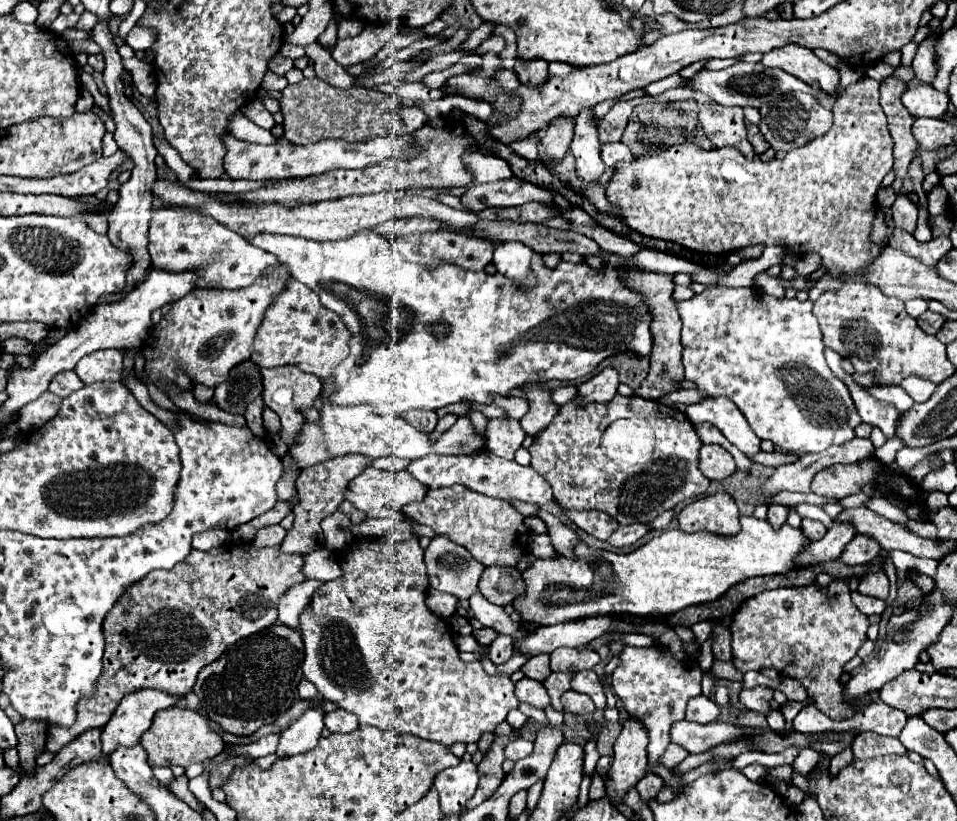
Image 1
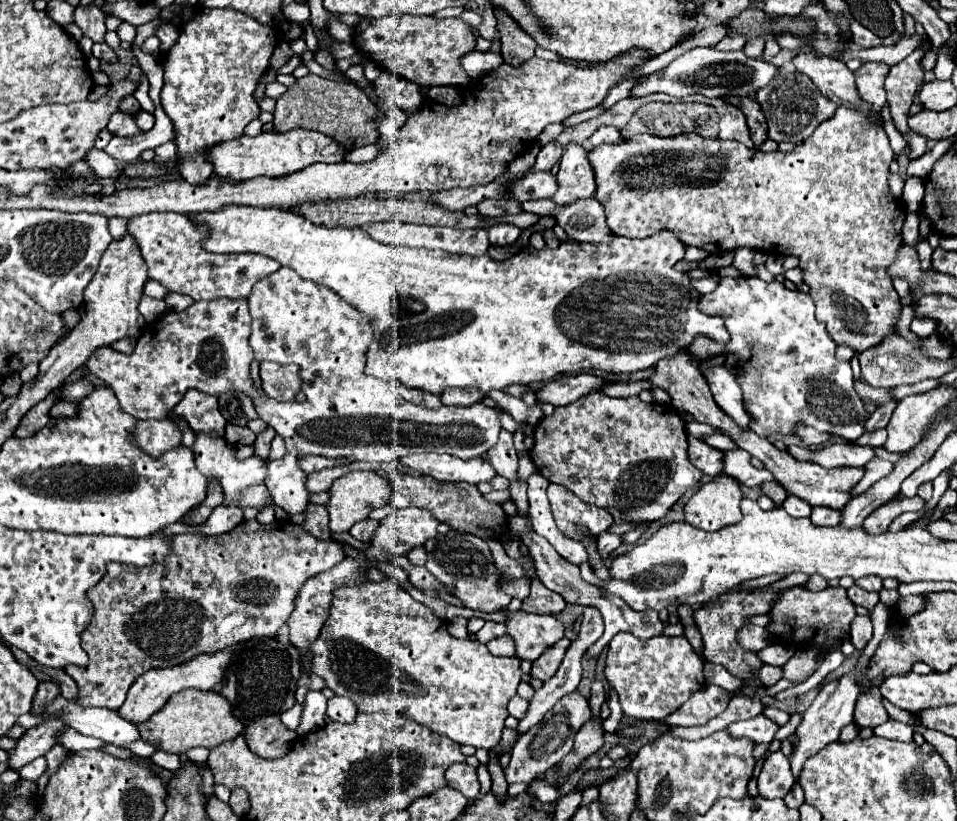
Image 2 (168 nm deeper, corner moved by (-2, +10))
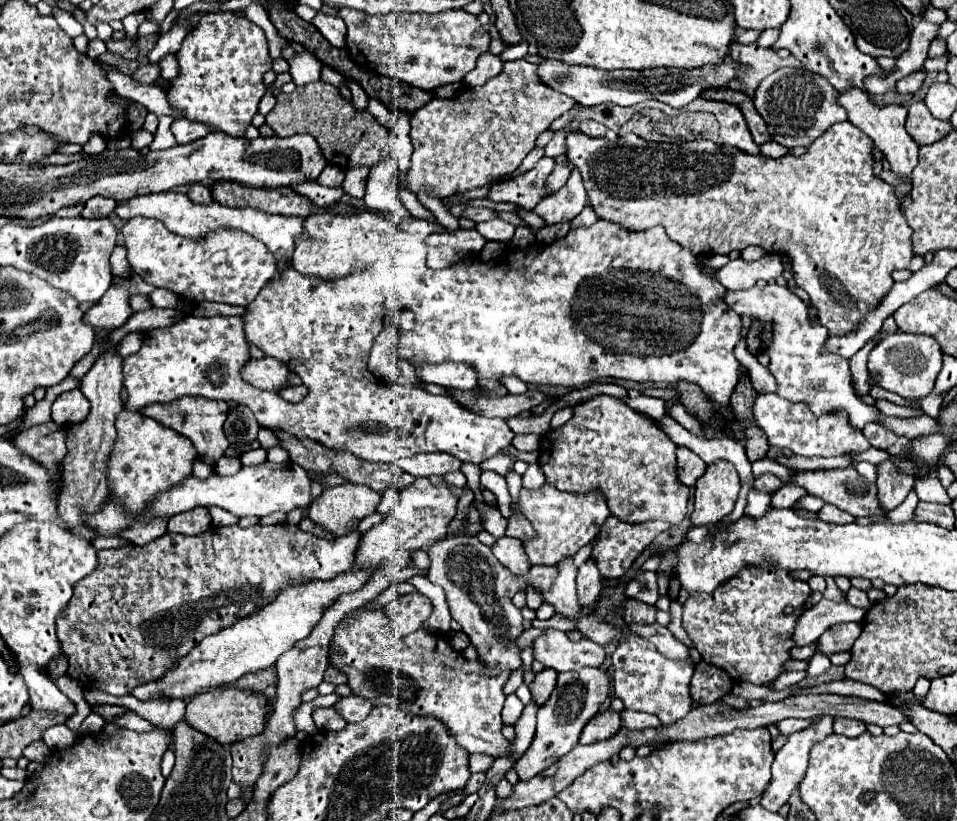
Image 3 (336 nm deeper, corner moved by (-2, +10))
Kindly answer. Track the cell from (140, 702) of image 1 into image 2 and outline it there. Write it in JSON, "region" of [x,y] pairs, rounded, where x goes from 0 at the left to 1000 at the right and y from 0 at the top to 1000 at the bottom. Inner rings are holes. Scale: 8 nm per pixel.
{"region":[[[249,783],[249,786],[242,786],[242,790],[232,790],[232,795],[219,795],[219,798],[215,795],[211,800],[205,800],[203,805],[194,805],[194,810],[184,810],[184,812],[173,812],[173,815],[159,815],[159,817],[146,822],[140,829],[140,834],[136,837],[130,859],[123,864],[125,873],[130,873],[132,878],[138,878],[138,881],[148,881],[155,873],[159,873],[161,868],[165,868],[176,856],[176,849],[180,849],[182,844],[188,844],[192,839],[209,839],[209,842],[224,839],[226,832],[234,829],[236,815],[240,812],[240,805],[245,803],[245,795],[253,788],[255,788],[255,783]]]}

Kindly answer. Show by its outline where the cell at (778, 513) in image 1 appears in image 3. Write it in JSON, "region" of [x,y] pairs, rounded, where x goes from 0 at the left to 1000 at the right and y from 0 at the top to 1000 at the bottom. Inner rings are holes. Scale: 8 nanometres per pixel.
{"region":[[[805,576],[794,579],[794,581],[790,581],[790,586],[788,586],[788,596],[794,598],[794,600],[803,600],[803,603],[811,600],[815,593],[817,593],[817,586],[815,586],[811,579],[805,579]]]}

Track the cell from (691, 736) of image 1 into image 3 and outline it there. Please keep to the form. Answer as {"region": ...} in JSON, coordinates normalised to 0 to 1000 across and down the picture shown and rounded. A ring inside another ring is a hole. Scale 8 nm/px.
{"region":[[[819,876],[819,878],[813,878],[813,881],[811,881],[813,890],[819,893],[819,895],[830,893],[830,890],[834,890],[834,888],[840,888],[842,883],[846,883],[844,876]]]}

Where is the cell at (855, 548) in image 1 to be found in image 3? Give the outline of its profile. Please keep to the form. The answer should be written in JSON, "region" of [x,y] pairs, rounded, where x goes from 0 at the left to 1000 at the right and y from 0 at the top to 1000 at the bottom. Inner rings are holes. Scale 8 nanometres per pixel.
{"region":[[[932,562],[917,566],[917,610],[924,625],[936,620],[955,591],[955,581],[934,571]]]}

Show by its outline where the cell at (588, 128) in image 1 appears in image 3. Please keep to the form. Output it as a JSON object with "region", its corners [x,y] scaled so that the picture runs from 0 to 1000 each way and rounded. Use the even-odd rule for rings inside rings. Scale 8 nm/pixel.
{"region":[[[598,203],[598,211],[587,230],[583,230],[577,238],[571,238],[558,257],[571,267],[573,274],[598,269],[612,250],[612,230],[608,213],[602,203]]]}

